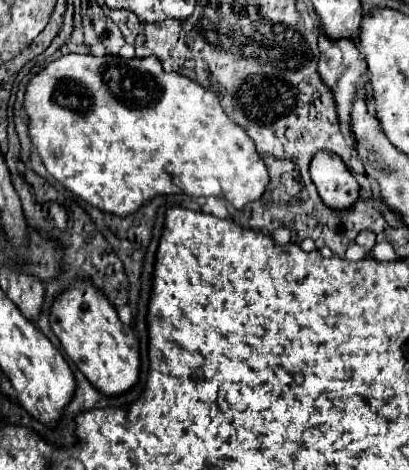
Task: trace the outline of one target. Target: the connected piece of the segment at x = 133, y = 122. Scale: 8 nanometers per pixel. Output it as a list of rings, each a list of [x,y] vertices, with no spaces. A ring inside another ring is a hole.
[[[65,55],[57,61],[53,61],[51,65],[47,65],[39,75],[35,75],[29,85],[27,85],[27,95],[25,95],[25,111],[31,119],[29,123],[29,135],[33,145],[37,147],[47,171],[69,191],[73,191],[75,195],[79,195],[81,199],[85,199],[87,203],[91,203],[93,207],[107,211],[107,213],[117,213],[121,217],[127,217],[129,213],[137,213],[137,209],[141,209],[141,205],[145,205],[145,201],[151,201],[157,195],[189,195],[189,197],[223,197],[225,201],[229,201],[235,209],[243,209],[247,203],[261,199],[267,183],[269,183],[269,175],[265,169],[265,163],[261,161],[259,153],[255,151],[255,143],[253,139],[239,127],[235,125],[221,109],[219,99],[213,91],[201,87],[197,81],[183,77],[179,73],[167,73],[163,71],[161,63],[157,57],[145,57],[145,59],[121,59],[115,55],[107,55],[107,57],[93,57],[93,55]]]

